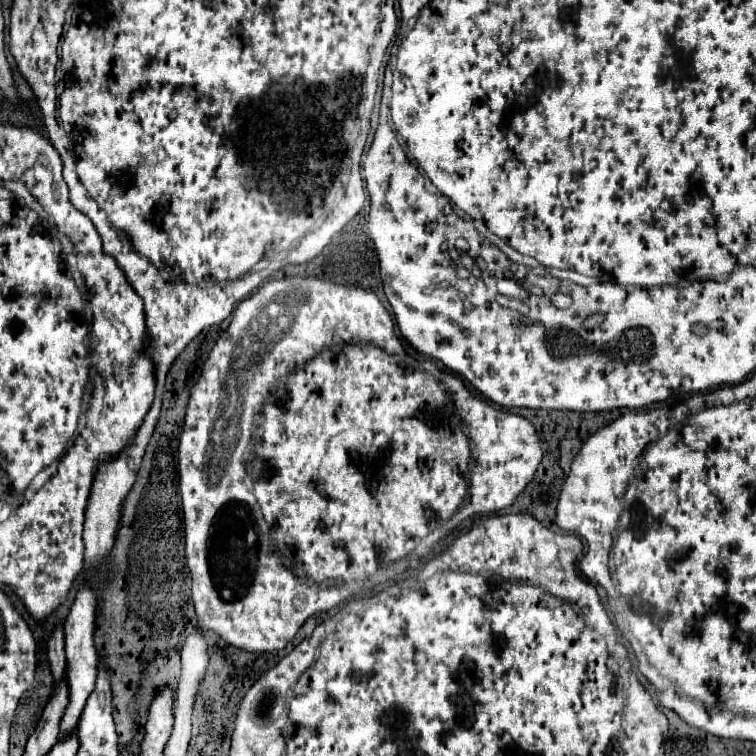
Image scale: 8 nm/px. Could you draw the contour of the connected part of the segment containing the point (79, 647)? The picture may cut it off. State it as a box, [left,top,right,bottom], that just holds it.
[60,590,98,740]

